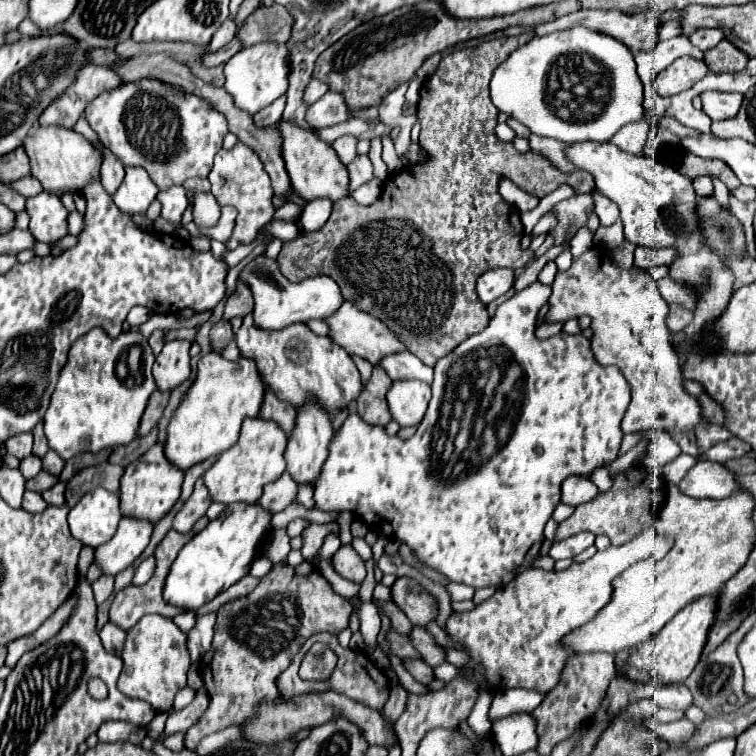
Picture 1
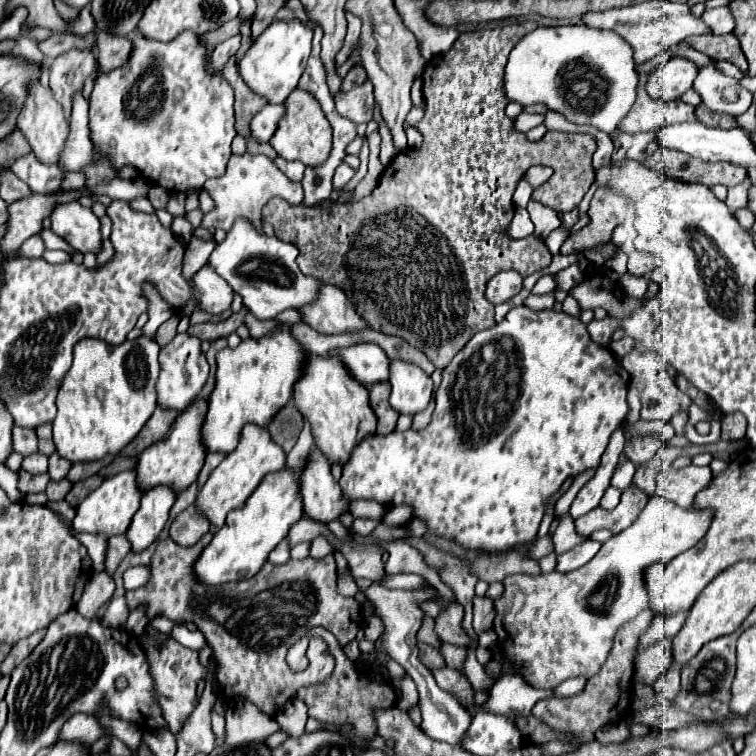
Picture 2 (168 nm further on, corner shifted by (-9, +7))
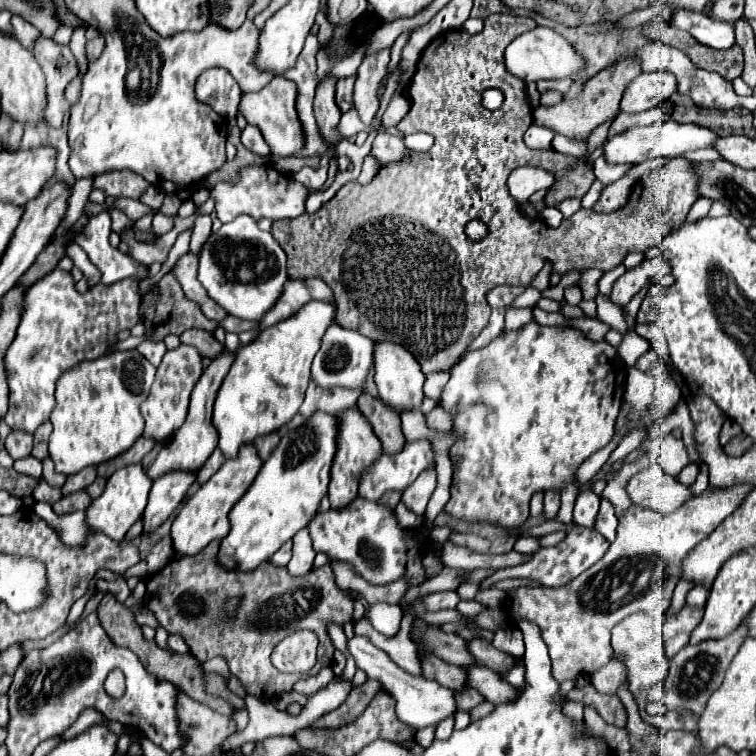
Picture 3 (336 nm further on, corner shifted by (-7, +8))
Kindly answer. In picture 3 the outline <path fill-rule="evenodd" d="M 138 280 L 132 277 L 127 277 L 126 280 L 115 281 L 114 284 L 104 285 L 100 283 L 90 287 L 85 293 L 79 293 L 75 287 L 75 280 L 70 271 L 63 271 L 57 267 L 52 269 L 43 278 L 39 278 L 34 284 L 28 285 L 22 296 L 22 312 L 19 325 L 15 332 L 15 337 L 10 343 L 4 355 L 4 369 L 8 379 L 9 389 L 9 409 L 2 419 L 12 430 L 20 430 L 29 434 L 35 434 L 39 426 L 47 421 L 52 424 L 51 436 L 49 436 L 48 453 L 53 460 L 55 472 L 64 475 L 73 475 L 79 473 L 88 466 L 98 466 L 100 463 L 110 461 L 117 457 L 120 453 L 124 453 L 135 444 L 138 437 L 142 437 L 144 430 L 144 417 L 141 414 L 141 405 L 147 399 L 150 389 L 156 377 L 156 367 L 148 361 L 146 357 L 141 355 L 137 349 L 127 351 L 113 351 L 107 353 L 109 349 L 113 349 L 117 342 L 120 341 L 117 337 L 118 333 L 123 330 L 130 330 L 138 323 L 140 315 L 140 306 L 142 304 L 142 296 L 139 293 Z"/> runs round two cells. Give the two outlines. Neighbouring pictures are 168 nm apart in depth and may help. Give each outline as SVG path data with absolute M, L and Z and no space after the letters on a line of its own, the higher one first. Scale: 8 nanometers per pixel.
M57 267L26 287L22 296L19 325L3 359L8 379L9 409L2 420L10 429L35 434L39 426L50 421L50 415L55 408L54 393L58 377L82 361L94 360L108 354L107 351L120 341L118 333L125 329L130 330L138 323L142 304L139 284L138 280L127 277L126 280L115 281L114 284L100 283L90 287L85 293L79 293L70 271Z
M137 349L113 351L94 360L85 360L62 373L56 381L55 408L50 415L52 424L48 453L55 472L64 475L79 473L88 466L98 466L124 453L142 437L144 417L141 405L147 399L156 377L156 367Z

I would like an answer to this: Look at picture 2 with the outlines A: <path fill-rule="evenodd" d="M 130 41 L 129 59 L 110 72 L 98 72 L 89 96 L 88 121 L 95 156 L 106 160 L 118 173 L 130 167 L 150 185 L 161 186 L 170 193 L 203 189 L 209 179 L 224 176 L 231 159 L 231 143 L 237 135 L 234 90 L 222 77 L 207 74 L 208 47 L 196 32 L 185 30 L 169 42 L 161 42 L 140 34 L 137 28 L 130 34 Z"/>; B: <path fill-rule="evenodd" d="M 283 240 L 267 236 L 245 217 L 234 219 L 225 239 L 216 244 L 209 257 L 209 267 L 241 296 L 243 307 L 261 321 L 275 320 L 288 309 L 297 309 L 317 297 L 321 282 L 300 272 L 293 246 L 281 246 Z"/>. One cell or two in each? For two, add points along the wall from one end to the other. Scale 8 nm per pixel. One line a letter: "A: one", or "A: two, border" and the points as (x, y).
A: one
B: one

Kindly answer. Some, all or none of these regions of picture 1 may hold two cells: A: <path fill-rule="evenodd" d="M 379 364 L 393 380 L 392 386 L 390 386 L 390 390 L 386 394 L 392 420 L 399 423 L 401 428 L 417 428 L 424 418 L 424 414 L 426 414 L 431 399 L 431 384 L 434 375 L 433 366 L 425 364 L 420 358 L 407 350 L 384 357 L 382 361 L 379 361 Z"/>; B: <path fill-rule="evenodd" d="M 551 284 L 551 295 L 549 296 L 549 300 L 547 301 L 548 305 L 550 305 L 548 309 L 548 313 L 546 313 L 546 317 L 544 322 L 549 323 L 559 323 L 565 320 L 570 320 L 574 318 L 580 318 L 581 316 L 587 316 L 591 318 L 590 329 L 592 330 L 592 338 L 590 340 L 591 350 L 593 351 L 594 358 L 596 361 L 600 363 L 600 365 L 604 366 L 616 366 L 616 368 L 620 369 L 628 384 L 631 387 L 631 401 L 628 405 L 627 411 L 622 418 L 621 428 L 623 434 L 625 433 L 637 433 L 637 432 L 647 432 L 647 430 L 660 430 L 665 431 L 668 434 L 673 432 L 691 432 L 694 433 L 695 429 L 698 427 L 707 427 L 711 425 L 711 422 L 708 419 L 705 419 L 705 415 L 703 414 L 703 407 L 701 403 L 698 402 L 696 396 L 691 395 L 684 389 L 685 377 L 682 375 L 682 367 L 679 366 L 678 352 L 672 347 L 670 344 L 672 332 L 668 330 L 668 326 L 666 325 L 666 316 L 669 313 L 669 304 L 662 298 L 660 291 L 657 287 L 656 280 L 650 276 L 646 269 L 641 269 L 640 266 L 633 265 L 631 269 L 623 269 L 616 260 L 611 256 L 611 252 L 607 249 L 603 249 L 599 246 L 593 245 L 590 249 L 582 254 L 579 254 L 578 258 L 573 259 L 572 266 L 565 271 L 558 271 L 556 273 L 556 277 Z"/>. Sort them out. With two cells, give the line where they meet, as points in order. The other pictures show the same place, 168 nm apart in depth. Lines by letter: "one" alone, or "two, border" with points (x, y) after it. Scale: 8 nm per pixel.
A: two, border (393, 381), (399, 379), (418, 379), (430, 384)
B: one

